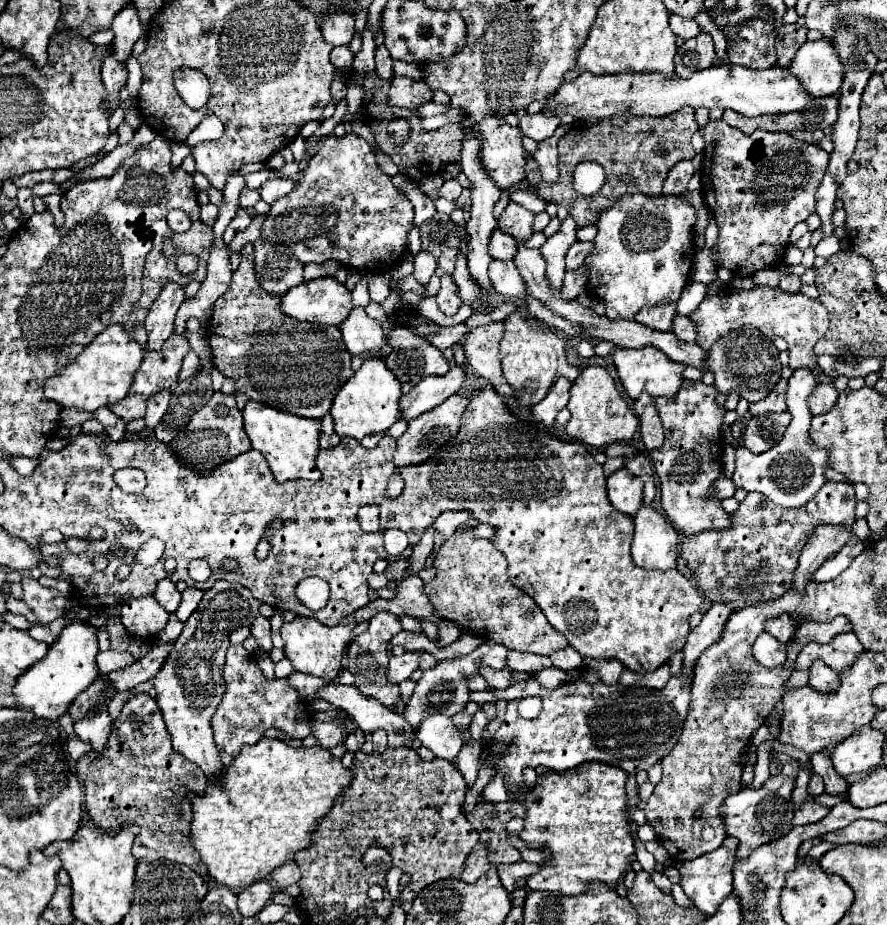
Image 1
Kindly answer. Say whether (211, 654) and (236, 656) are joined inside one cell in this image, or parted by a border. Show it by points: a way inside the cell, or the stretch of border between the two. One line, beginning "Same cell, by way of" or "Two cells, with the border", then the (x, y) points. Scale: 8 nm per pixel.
Two cells, with the border (214, 734), (210, 721), (227, 691), (227, 683), (223, 678), (223, 666), (227, 650), (231, 644)

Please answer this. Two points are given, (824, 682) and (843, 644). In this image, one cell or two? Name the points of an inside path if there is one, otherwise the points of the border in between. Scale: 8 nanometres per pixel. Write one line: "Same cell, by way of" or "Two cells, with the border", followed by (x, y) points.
Two cells, with the border (808, 685), (809, 668), (815, 660), (823, 660), (829, 668), (838, 673)

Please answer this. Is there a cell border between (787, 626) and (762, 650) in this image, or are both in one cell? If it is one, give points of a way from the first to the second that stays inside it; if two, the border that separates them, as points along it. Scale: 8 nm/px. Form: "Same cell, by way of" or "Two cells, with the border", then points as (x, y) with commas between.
Two cells, with the border (764, 631), (768, 632), (769, 634), (771, 634), (771, 636), (774, 636), (777, 640), (779, 640), (779, 642), (782, 642), (786, 645)

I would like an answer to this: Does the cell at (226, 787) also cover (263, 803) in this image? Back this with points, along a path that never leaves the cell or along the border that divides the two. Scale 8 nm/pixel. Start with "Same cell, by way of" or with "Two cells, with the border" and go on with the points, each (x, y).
Same cell, by way of (243, 797)

